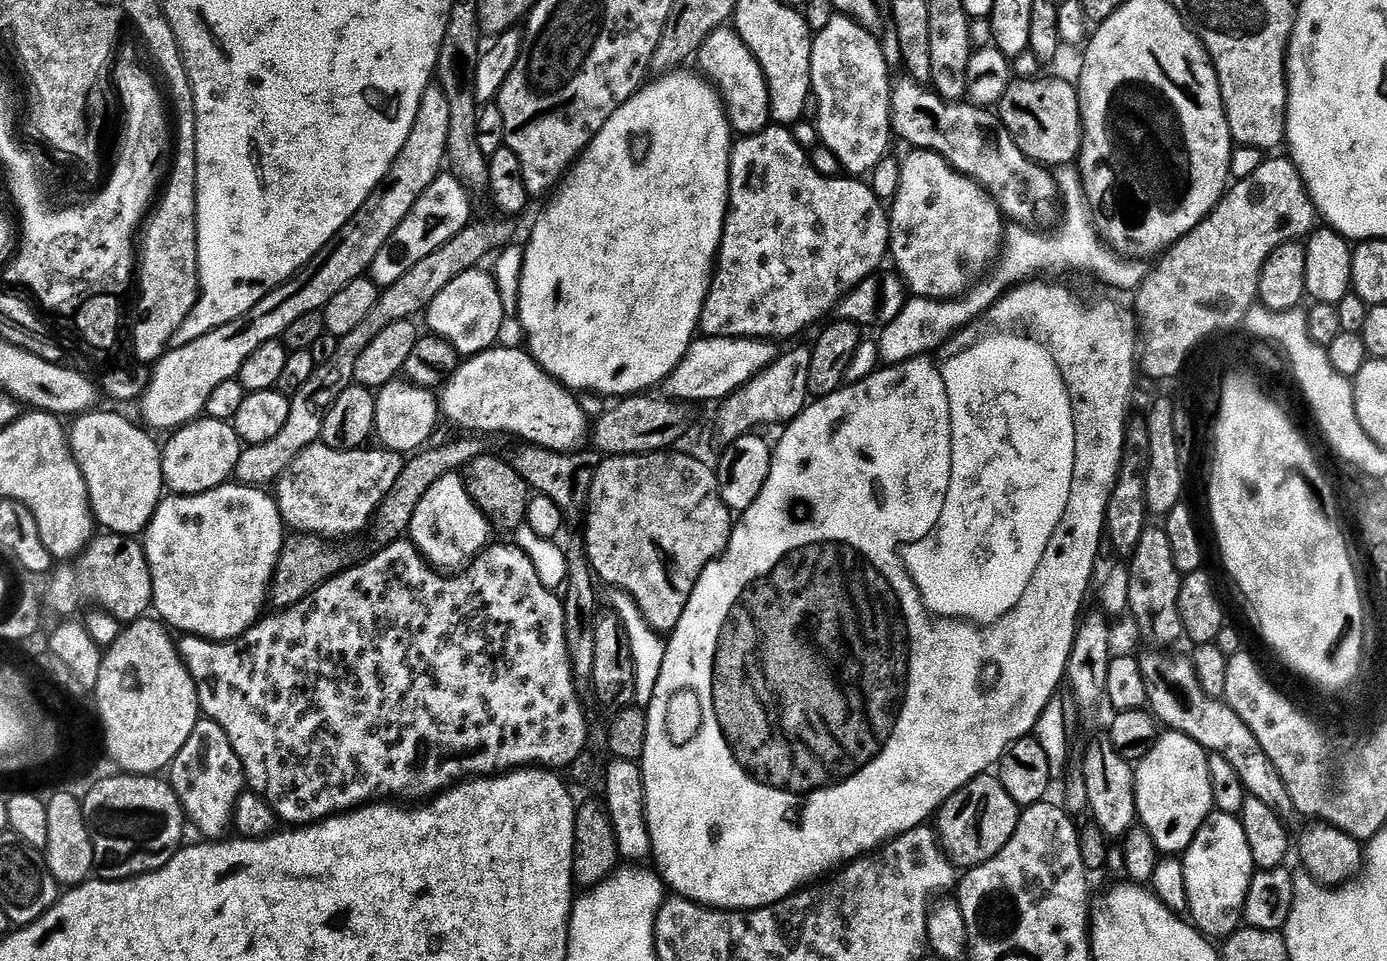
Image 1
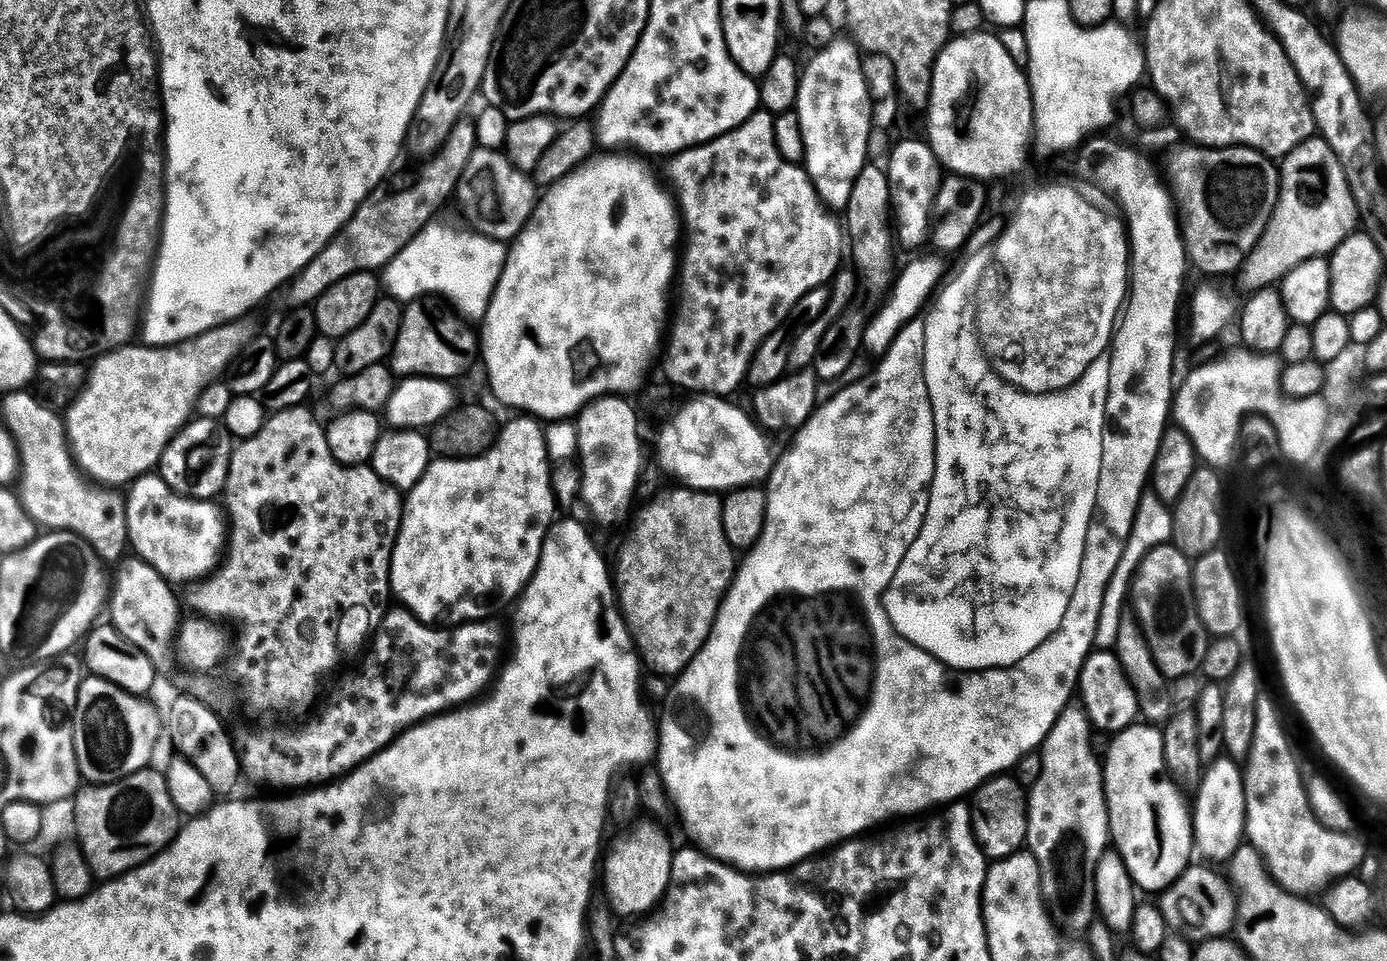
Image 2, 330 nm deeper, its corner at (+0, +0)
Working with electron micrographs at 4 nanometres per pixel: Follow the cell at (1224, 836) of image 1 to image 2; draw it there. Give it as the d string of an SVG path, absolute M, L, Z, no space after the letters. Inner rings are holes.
M1229 758L1213 761L1203 773L1198 784L1200 793L1194 800L1194 848L1205 856L1205 861L1223 860L1228 862L1245 843L1248 819L1246 818L1246 794L1244 774L1239 763Z

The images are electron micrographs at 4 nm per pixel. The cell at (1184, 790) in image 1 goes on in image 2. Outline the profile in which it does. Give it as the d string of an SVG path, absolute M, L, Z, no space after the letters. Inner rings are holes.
M1137 722L1125 732L1111 737L1112 745L1103 757L1104 793L1108 799L1108 831L1113 845L1118 846L1132 880L1141 893L1163 894L1193 863L1194 812L1180 793L1181 785L1166 775L1164 733L1147 722Z

